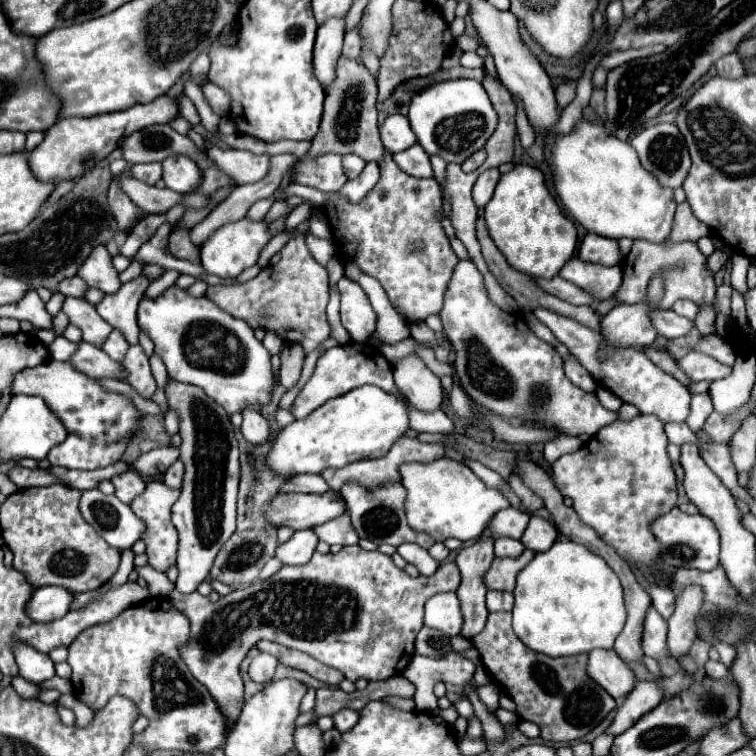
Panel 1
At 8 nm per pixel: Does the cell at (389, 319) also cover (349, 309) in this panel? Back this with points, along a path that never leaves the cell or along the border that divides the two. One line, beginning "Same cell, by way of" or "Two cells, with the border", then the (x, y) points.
Two cells, with the border (344, 277), (360, 284), (368, 295), (370, 304), (377, 314), (374, 335)

